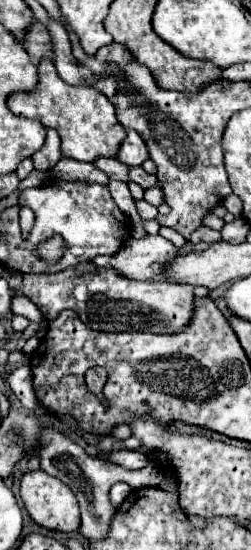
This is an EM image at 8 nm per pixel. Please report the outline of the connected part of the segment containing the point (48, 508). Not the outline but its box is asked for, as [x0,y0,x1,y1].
[20,470,80,534]

